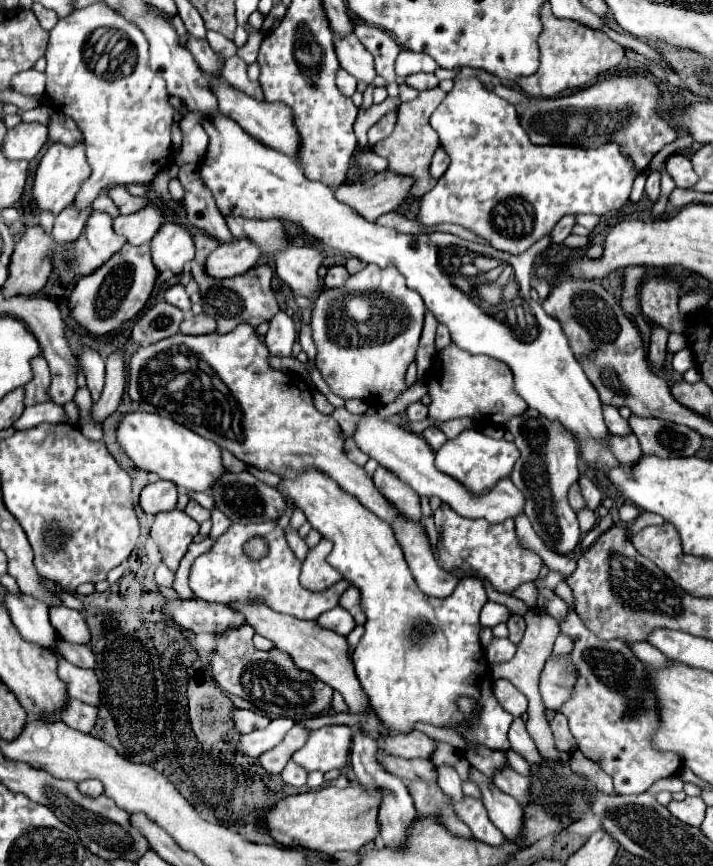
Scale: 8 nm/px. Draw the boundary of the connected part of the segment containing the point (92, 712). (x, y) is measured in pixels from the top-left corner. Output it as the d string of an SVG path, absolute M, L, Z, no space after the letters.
M66 700L66 706L60 710L60 720L66 722L70 728L80 732L90 732L96 720L96 708L90 704L84 704L80 700Z

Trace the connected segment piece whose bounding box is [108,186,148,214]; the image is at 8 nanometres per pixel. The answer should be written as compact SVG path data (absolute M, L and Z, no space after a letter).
M114 186L108 190L108 196L112 198L112 202L118 206L120 214L132 214L138 212L140 208L144 208L148 204L148 198L140 198L140 196L132 196L126 192L124 186Z

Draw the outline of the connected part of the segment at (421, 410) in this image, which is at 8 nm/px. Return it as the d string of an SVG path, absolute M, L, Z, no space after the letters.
M414 402L414 404L410 404L408 408L406 408L406 418L408 418L408 422L420 422L420 420L424 420L428 416L428 408L424 406L424 404L420 404L420 402Z

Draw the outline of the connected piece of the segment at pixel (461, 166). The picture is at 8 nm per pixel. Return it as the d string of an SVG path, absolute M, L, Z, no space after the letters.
M478 78L456 80L454 88L434 110L430 126L438 132L440 146L450 156L450 166L438 184L420 198L416 222L426 228L458 224L500 252L522 254L540 238L548 236L556 222L566 214L606 214L622 208L628 202L636 178L632 164L620 154L616 142L608 142L600 148L534 146L520 126L514 106L484 88Z

